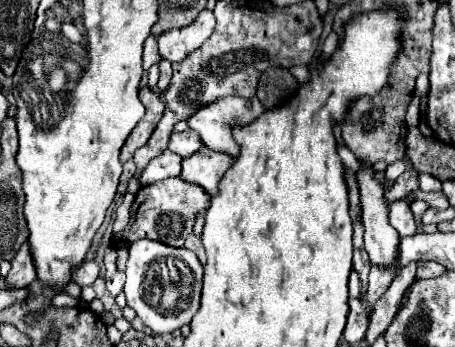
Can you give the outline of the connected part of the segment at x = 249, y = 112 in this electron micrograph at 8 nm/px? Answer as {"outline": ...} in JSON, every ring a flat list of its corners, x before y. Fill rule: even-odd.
{"outline":[[228,96,224,100,216,100,200,108,194,116,188,118,192,130,200,132,204,144,216,152,226,152,230,156,238,156,240,146,232,136,234,126,246,126,256,120,266,108,256,98,236,98]]}

